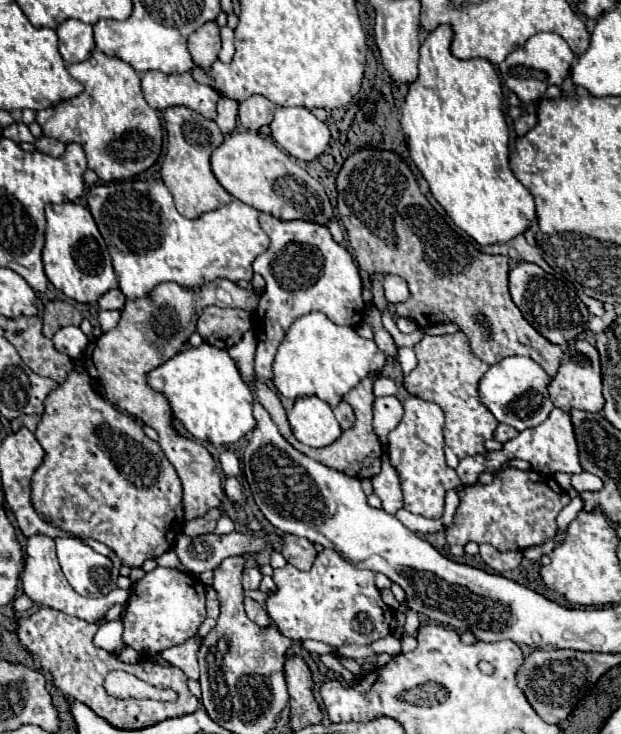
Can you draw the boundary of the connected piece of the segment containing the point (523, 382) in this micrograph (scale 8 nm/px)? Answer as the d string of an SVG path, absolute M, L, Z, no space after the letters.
M505 357L499 363L491 365L491 369L483 375L479 383L479 399L495 415L499 423L507 423L517 431L525 431L541 425L553 411L553 403L547 391L549 381L551 379L537 363L533 363L533 359Z

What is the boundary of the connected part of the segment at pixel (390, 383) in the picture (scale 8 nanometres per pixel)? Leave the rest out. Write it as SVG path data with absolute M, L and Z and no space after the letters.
M379 377L375 383L373 383L373 395L375 397L385 397L385 395L395 395L397 393L397 383L389 377Z

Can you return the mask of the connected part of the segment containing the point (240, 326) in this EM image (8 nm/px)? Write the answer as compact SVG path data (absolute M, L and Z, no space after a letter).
M207 307L197 321L199 335L213 347L229 349L253 327L251 315L241 309Z

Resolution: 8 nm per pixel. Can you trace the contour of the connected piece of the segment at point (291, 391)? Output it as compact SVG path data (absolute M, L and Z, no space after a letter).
M307 313L299 317L275 355L273 373L275 387L283 397L297 399L305 395L317 395L331 407L339 405L339 401L359 385L361 379L369 377L375 371L385 367L387 355L379 355L379 347L373 341L367 341L357 335L353 327L335 325L323 313Z

